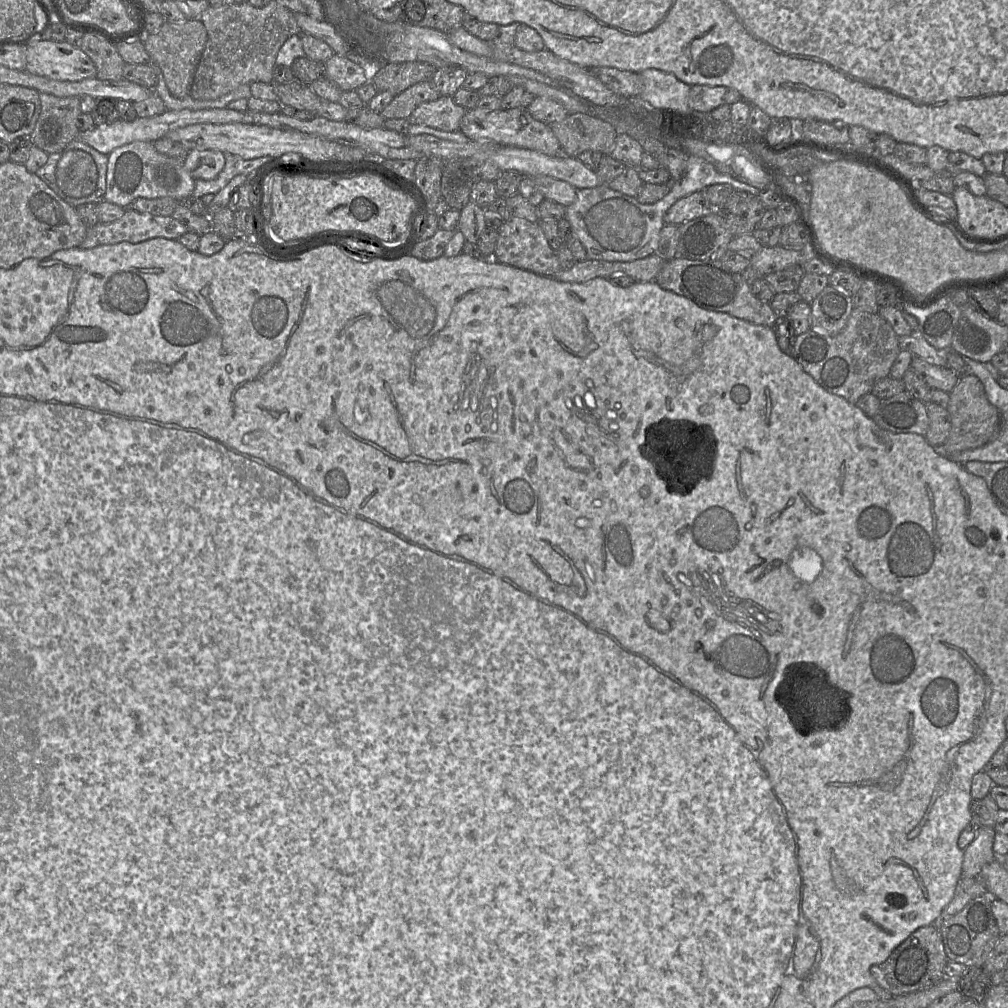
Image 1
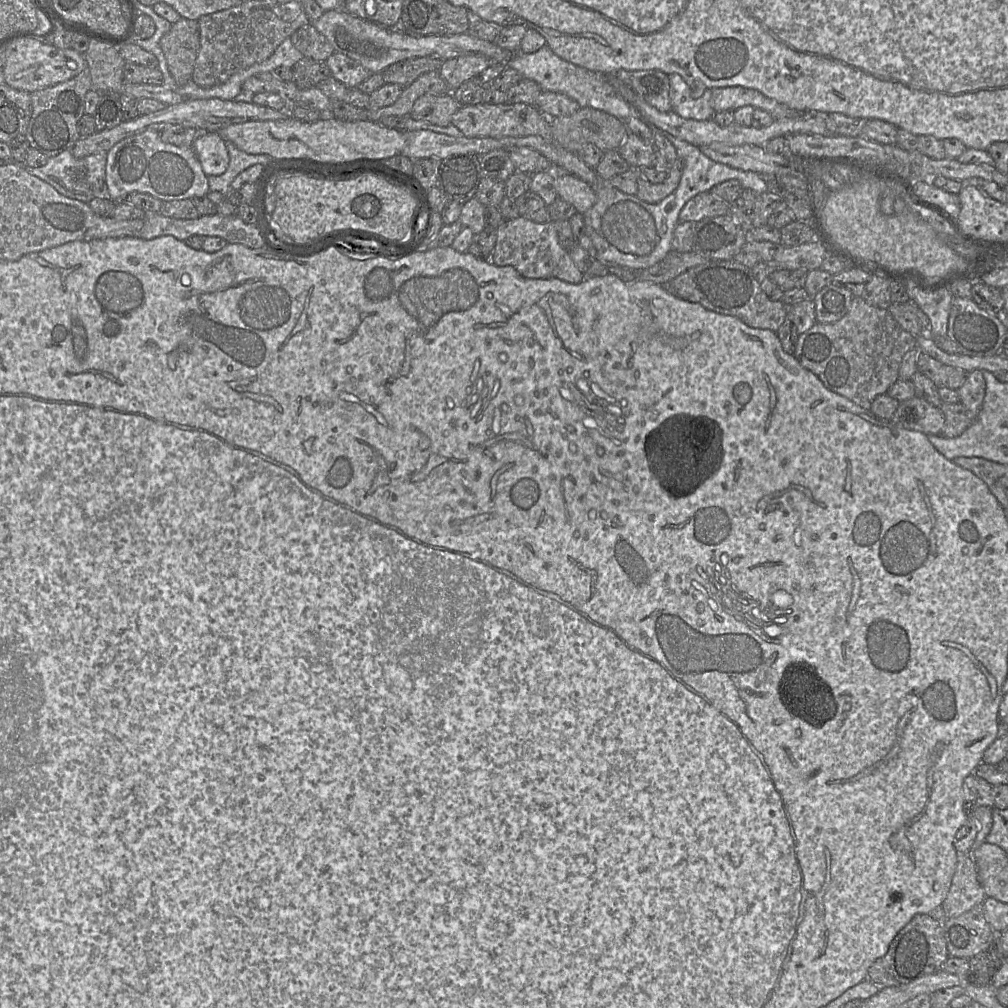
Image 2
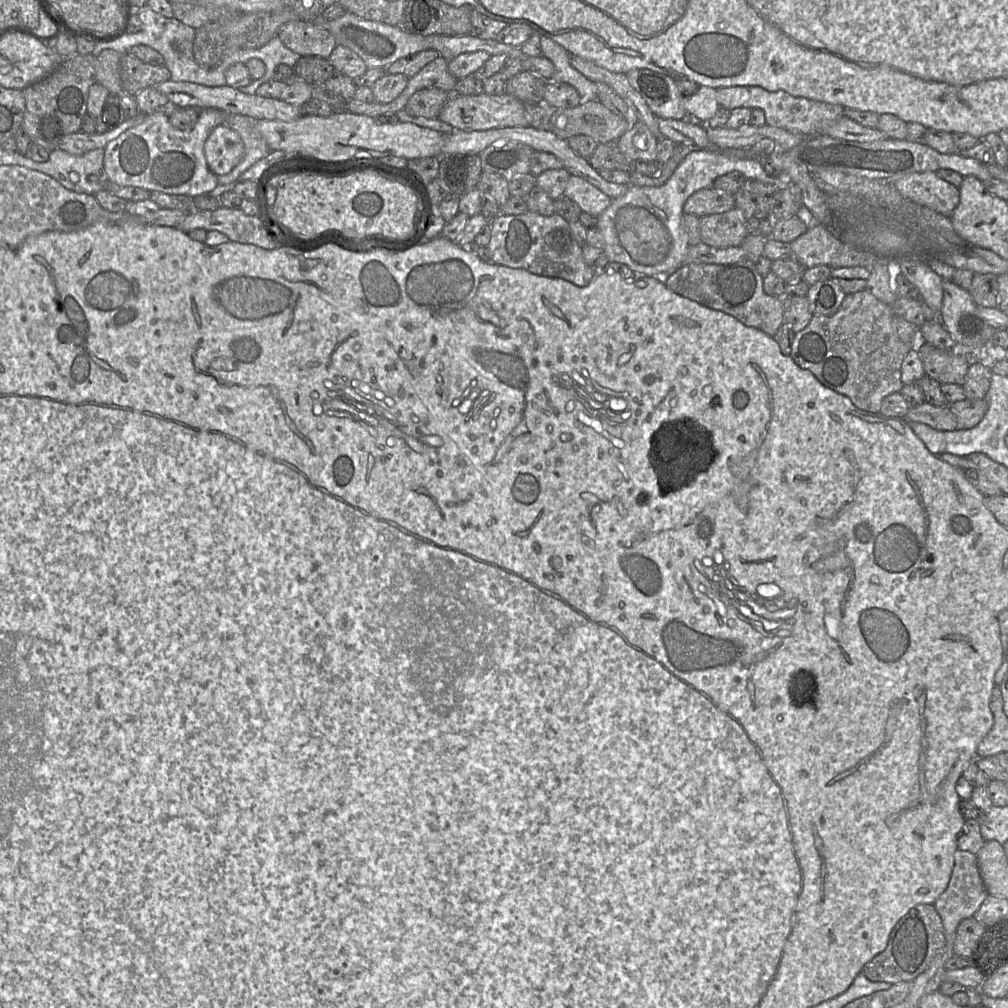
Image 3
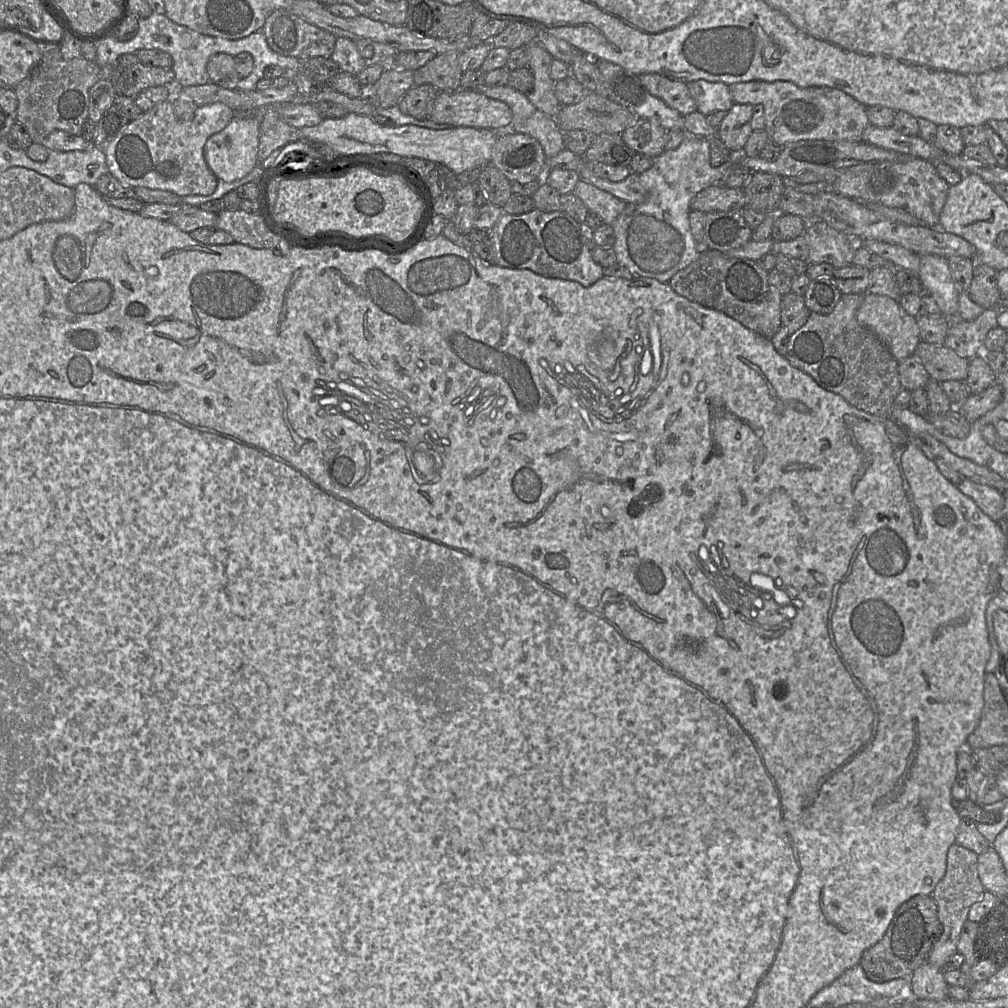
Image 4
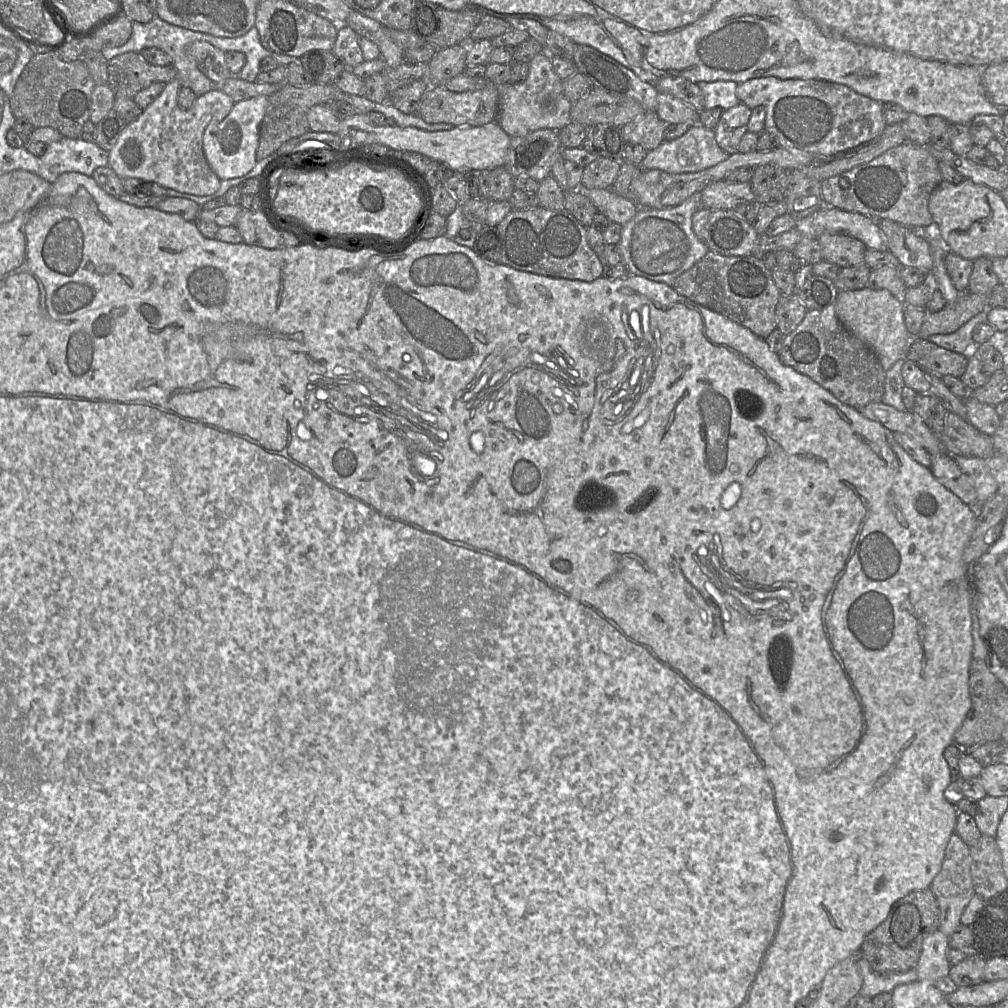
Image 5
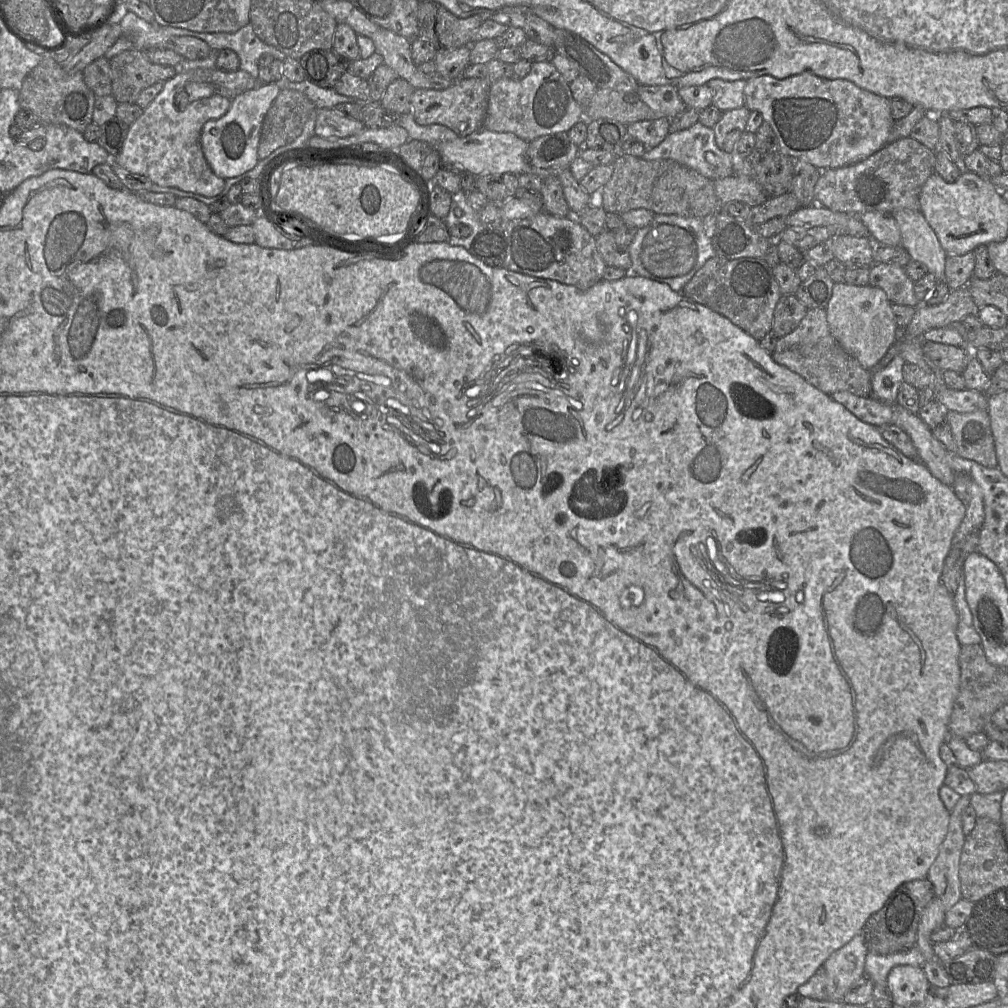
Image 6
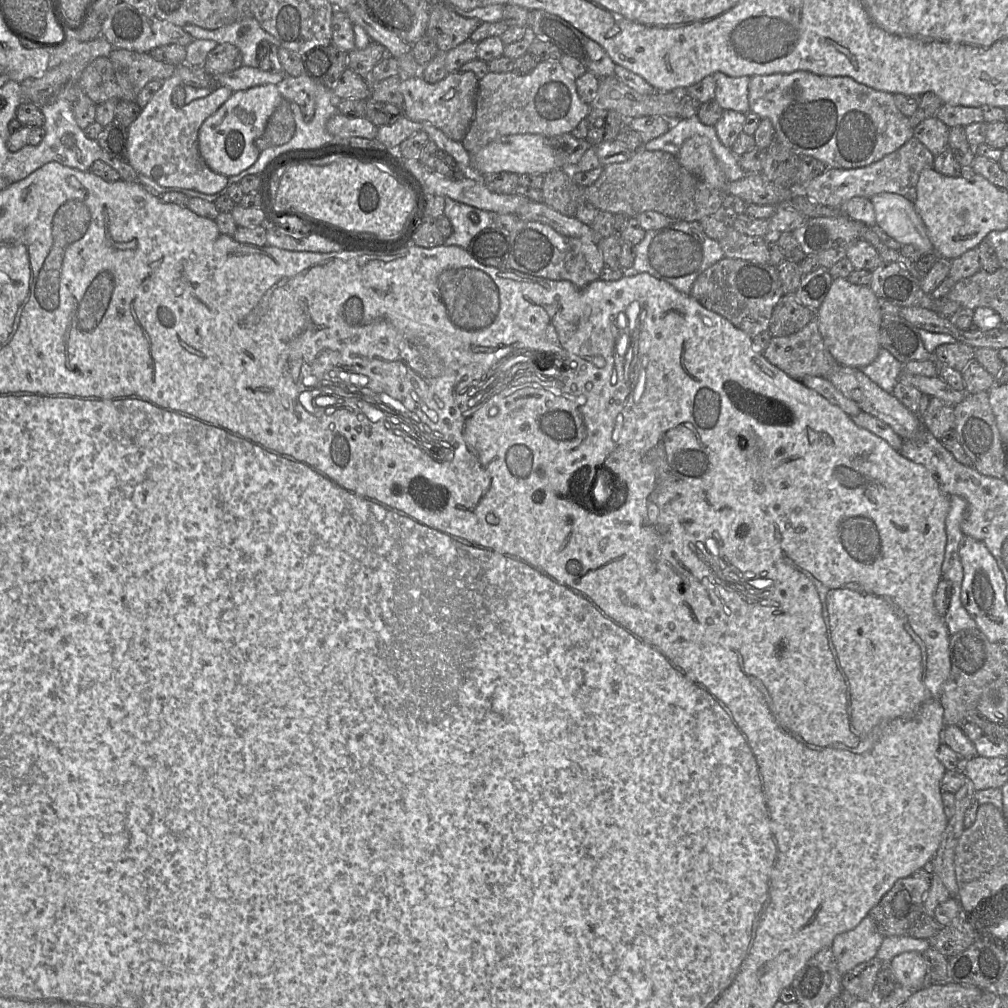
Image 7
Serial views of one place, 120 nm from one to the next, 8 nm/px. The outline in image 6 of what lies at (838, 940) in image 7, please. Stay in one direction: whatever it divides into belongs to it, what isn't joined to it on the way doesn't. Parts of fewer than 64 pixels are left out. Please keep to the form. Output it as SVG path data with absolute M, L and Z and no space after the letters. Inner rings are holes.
M861 932L827 958L823 964L826 974L826 1000L842 1001L853 984L865 975L868 952Z

